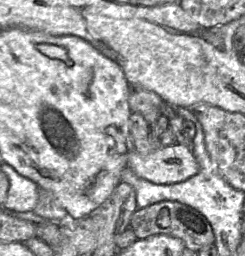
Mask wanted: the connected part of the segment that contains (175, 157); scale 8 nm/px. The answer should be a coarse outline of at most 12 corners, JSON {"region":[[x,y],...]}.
{"region":[[179,144],[147,155],[131,149],[128,168],[155,184],[181,183],[199,171]]}

